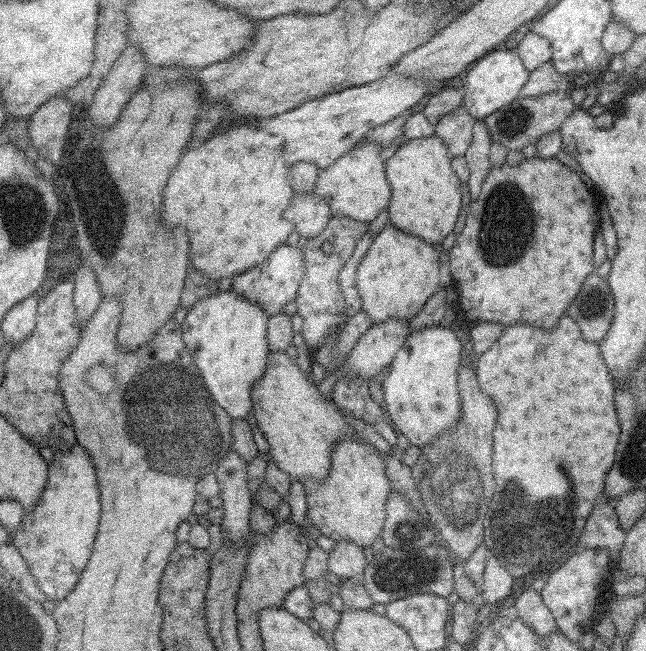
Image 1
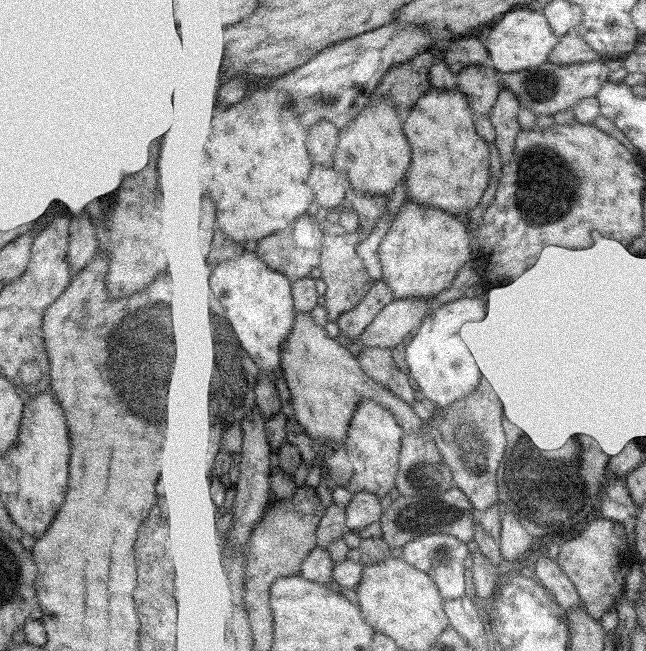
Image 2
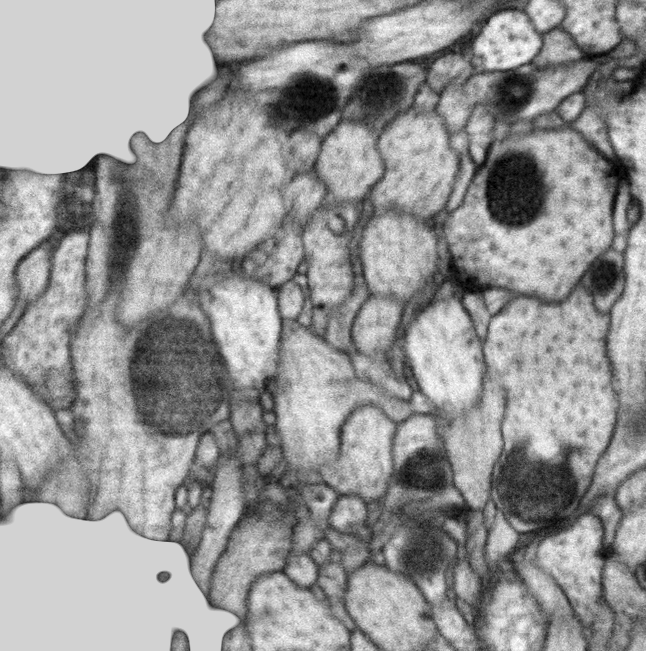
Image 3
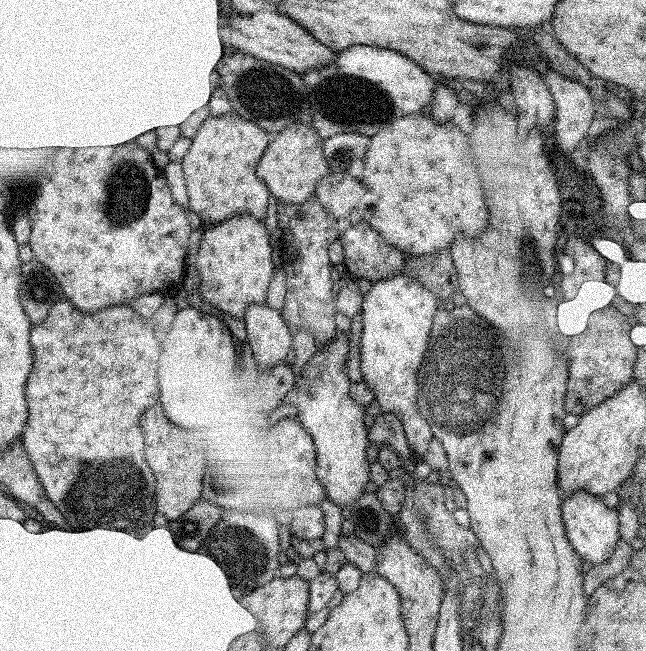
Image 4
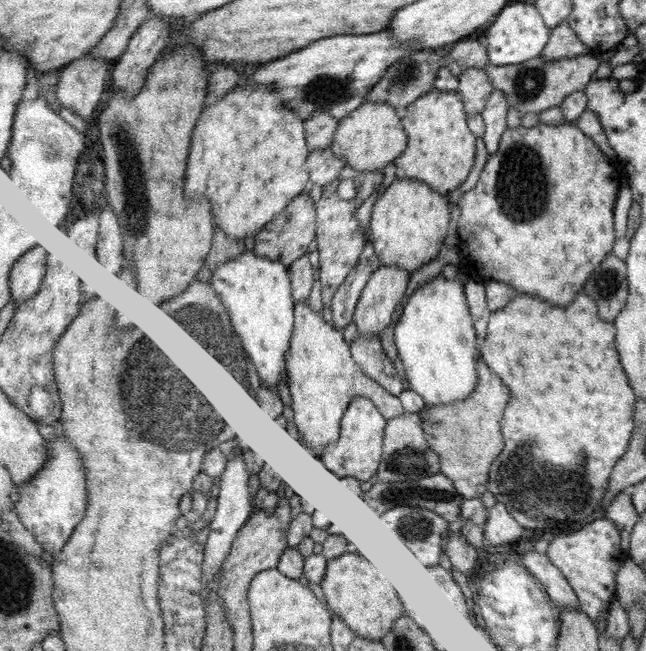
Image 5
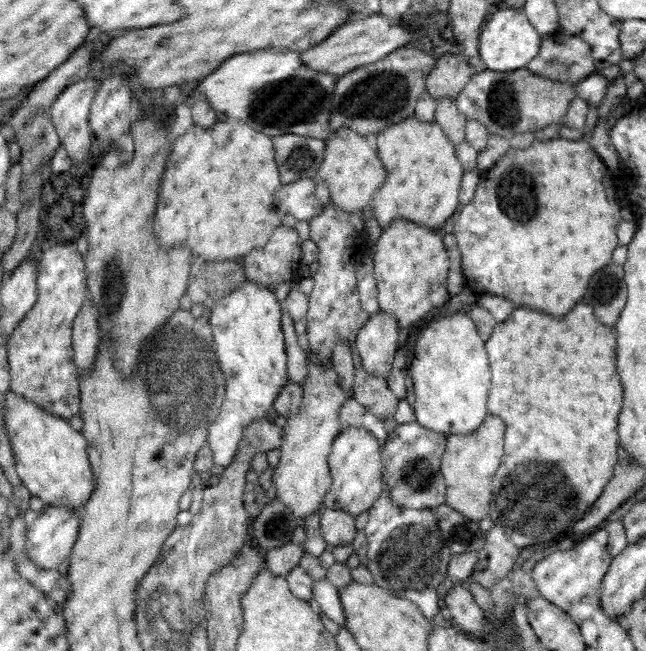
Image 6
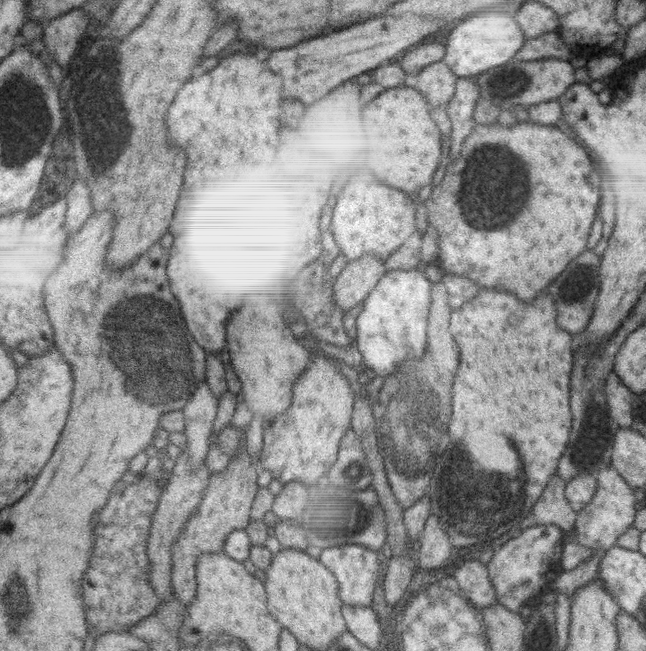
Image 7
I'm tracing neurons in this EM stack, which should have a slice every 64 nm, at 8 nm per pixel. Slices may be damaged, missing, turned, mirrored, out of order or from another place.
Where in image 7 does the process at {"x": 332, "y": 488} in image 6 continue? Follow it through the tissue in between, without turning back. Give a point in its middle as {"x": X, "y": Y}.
{"x": 305, "y": 441}

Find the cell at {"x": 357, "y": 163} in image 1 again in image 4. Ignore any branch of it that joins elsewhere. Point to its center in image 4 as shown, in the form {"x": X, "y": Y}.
{"x": 291, "y": 165}

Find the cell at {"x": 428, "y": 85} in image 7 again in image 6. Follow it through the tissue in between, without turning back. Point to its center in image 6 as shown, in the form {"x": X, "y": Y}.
{"x": 453, "y": 122}

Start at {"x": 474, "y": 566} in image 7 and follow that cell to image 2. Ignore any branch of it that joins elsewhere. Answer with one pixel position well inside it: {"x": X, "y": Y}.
{"x": 547, "y": 571}

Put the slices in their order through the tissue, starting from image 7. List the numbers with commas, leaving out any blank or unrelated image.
7, 1, 2, 5, 3, 4, 6

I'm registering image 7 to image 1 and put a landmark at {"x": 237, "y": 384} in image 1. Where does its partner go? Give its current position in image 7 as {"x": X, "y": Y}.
{"x": 216, "y": 324}

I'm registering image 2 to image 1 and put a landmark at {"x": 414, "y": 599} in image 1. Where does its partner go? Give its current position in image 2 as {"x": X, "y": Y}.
{"x": 432, "y": 539}

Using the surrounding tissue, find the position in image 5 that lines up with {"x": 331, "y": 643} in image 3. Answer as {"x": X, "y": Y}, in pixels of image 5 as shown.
{"x": 315, "y": 633}

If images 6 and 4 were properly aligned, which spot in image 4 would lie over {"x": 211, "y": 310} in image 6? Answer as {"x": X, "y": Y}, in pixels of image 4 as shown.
{"x": 434, "y": 310}

